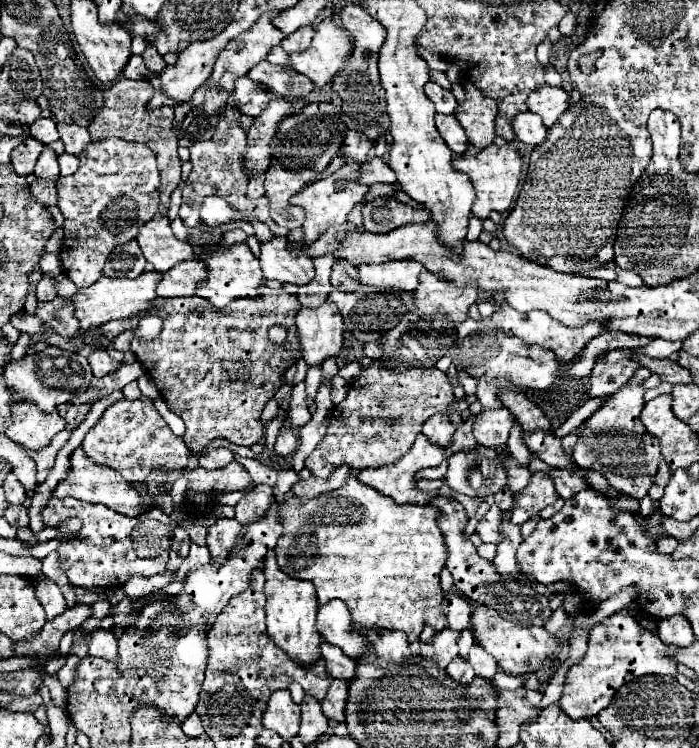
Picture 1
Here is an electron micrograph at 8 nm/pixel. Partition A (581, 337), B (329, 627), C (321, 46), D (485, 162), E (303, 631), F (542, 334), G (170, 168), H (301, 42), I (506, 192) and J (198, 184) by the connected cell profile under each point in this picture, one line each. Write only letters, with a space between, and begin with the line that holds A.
A F
B
C
D I
E
G
H
J

